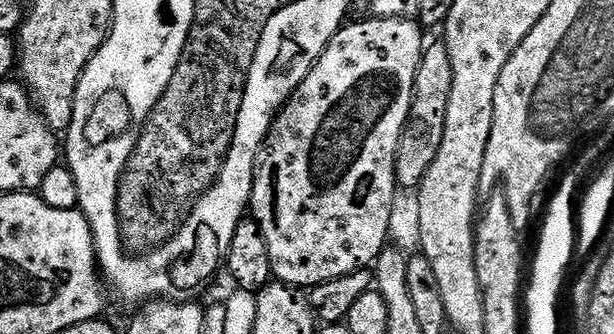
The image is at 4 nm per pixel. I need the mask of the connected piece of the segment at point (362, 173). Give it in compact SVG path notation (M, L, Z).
M381 16L370 19L359 20L356 24L344 23L321 54L321 58L317 58L313 70L309 70L301 86L297 86L295 93L289 97L283 109L275 117L271 130L263 141L263 151L259 153L249 212L252 217L258 219L259 228L263 231L263 237L269 246L272 277L276 281L290 284L300 290L311 290L315 285L329 282L331 279L370 269L388 243L387 231L391 228L391 211L395 208L395 190L397 191L395 160L398 157L399 139L402 137L414 101L414 82L425 49L425 41L423 42L425 32L411 18Z

